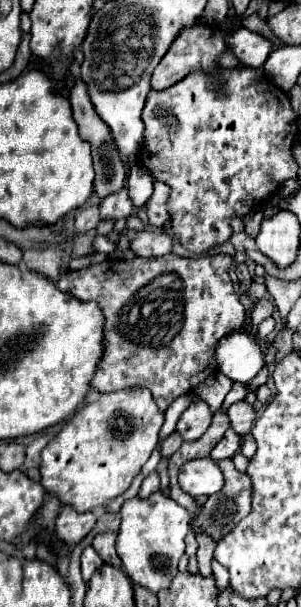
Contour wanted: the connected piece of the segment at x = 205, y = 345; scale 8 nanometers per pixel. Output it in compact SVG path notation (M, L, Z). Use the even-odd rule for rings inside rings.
M167 254L155 260L105 260L101 264L93 264L89 268L71 270L69 294L83 302L97 302L101 306L105 326L103 326L103 356L91 380L91 388L97 392L115 392L123 388L143 386L149 388L159 410L167 410L167 406L191 392L197 384L215 374L215 344L221 336L231 330L239 330L245 322L245 310L235 294L233 282L227 270L233 266L233 258L229 256L203 256L197 260L181 258L177 254ZM159 276L173 276L173 290L165 290L163 294L153 298L151 294L139 294L145 286L149 286Z

